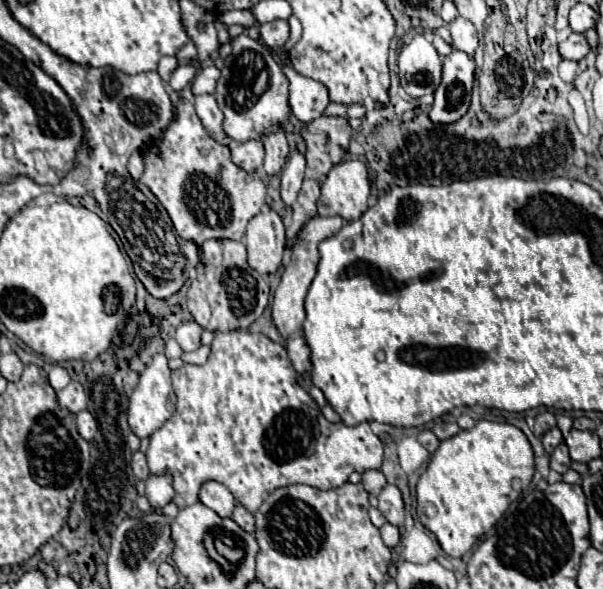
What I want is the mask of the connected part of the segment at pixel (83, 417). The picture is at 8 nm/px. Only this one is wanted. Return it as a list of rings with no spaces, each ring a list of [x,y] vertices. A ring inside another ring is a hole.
[[[83,410],[77,414],[77,428],[79,434],[87,441],[92,441],[98,429],[98,422],[94,416],[91,416],[89,410]]]

